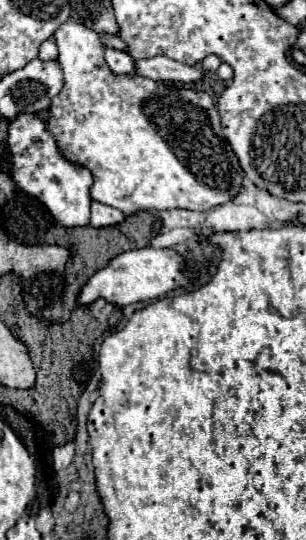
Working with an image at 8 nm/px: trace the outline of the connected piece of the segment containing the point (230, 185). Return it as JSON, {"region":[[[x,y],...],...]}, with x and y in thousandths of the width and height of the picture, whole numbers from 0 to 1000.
{"region":[[[219,37],[186,52],[180,81],[193,89],[212,159],[167,189],[154,237],[180,252],[212,293],[271,304],[304,319],[304,370],[428,400],[480,389],[565,385],[670,393],[755,374],[788,356],[801,319],[722,244],[709,200],[676,170],[520,156],[467,141],[376,141],[343,119],[343,85],[330,81],[324,63],[245,37]]]}

